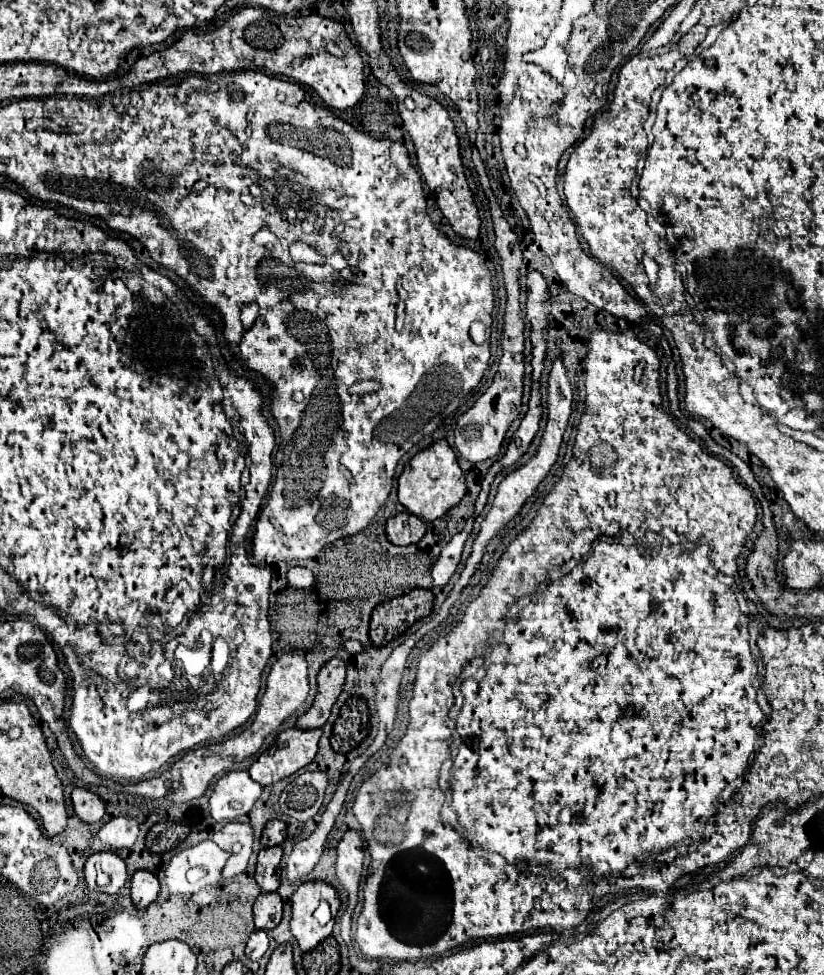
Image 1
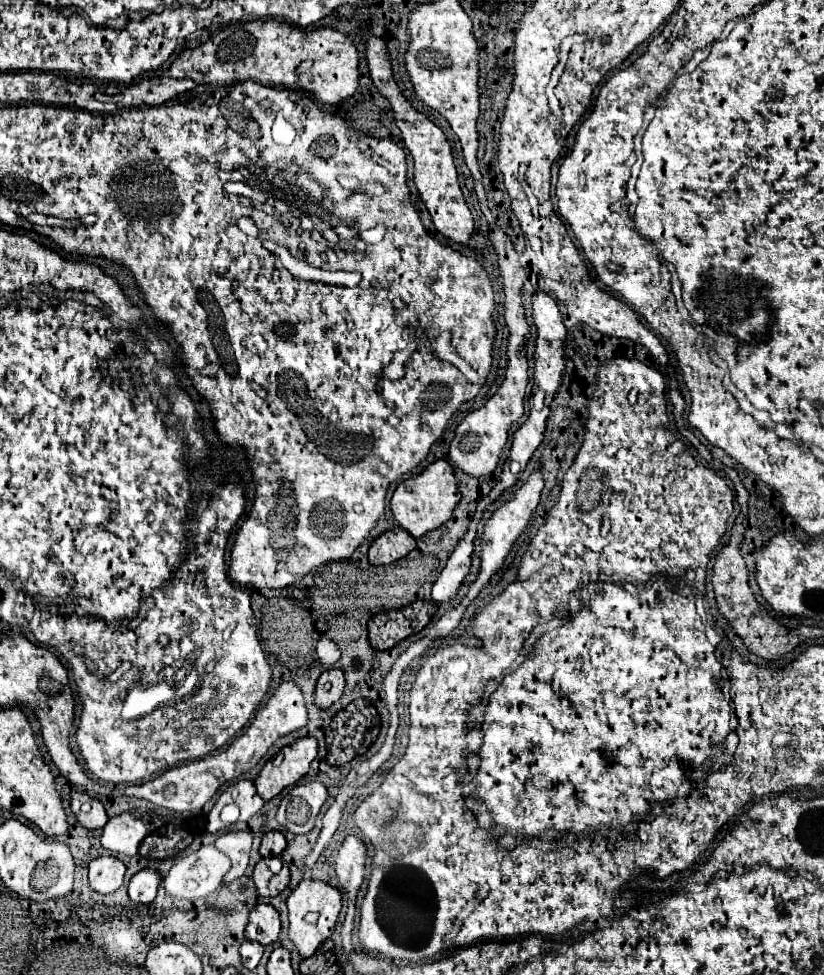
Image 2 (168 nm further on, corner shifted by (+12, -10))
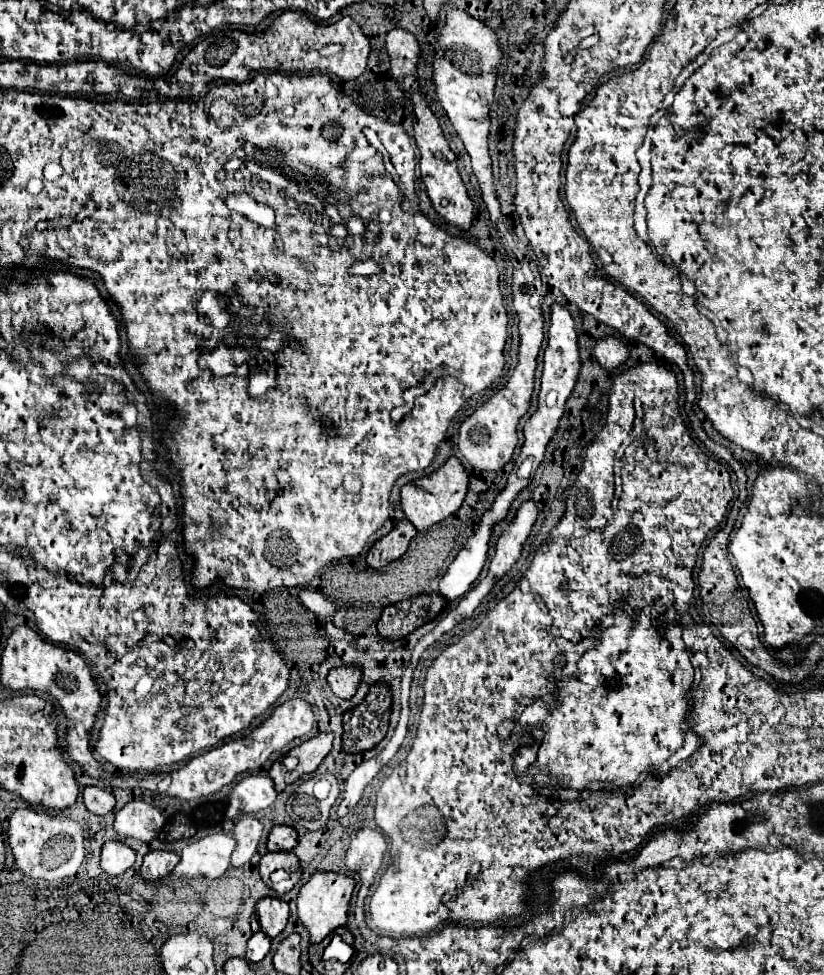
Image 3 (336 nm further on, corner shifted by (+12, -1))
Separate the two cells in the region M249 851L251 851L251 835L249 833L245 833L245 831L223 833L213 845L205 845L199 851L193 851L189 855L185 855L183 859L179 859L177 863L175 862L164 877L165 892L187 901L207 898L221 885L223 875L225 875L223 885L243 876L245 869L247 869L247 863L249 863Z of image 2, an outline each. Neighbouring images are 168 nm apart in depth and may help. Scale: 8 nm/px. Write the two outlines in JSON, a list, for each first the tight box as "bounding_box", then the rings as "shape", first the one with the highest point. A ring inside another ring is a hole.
[{"bounding_box":[213,831,251,885],"shape":[[[229,831],[229,833],[223,833],[213,845],[231,862],[231,868],[225,873],[223,885],[243,876],[245,869],[247,869],[247,863],[249,863],[251,835],[245,831]]]},{"bounding_box":[163,845,231,901],"shape":[[[205,845],[179,859],[169,869],[163,887],[167,894],[187,901],[210,896],[219,885],[221,877],[229,871],[231,862],[214,845]]]}]

